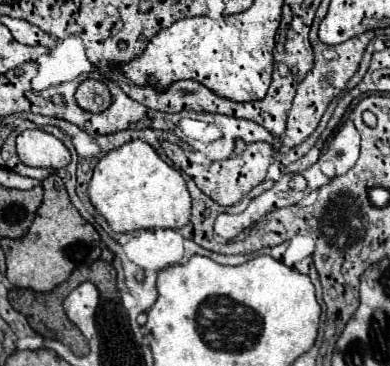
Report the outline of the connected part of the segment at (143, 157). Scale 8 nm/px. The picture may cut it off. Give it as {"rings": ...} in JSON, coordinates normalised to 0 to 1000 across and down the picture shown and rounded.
{"rings":[[[359,380],[272,418],[251,440],[226,505],[226,538],[287,631],[303,637],[405,620],[462,626],[487,604],[487,527],[472,484]]]}

